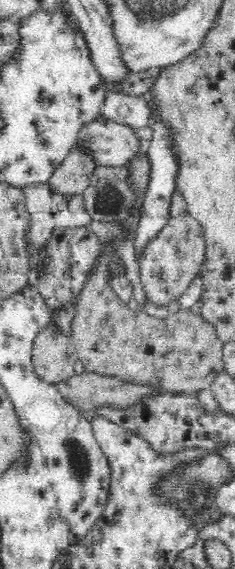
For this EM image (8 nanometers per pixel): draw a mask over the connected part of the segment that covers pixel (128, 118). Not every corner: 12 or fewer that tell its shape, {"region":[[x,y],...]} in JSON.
{"region":[[108,89],[99,118],[134,129],[150,125],[142,95]]}

